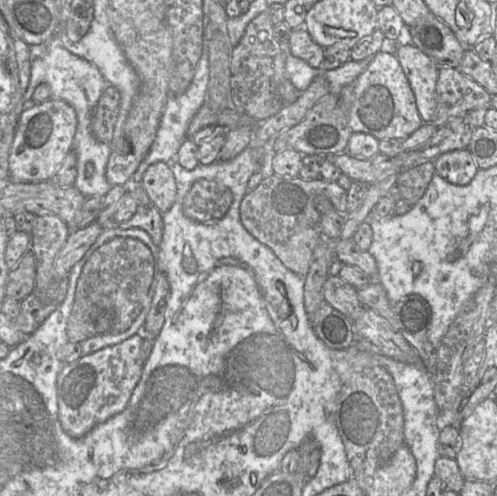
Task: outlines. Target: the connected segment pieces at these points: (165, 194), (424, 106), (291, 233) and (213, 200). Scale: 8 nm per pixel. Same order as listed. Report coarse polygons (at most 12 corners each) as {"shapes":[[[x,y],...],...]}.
{"shapes":[[[156,162],[141,185],[162,214],[174,204],[171,163]],[[413,44],[395,55],[422,121],[436,110],[439,66]],[[276,174],[240,204],[245,229],[308,274],[322,236],[317,195],[348,213],[337,182]],[[197,180],[184,198],[184,215],[196,222],[221,219],[231,190]]]}

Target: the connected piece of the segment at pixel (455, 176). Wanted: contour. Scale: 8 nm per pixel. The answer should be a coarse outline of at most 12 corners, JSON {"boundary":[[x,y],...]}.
{"boundary":[[467,148],[443,153],[436,174],[458,186],[478,171]]}

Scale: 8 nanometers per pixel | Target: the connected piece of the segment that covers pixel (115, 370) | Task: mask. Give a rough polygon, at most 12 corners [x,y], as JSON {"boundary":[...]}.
{"boundary":[[143,333],[65,364],[58,419],[71,438],[122,412]]}

